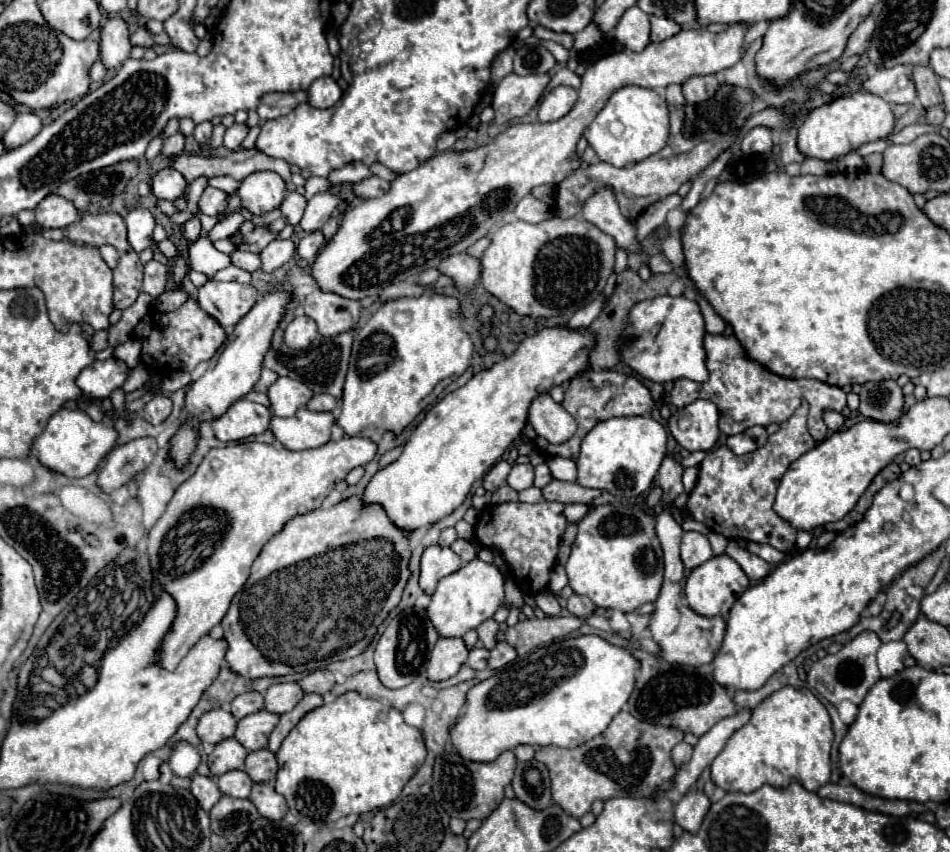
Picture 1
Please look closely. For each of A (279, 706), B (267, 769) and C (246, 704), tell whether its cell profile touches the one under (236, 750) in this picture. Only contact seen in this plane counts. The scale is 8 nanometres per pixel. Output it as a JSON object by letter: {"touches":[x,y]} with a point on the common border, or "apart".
{"A":"apart","B":{"touches":[244,760]},"C":"apart"}

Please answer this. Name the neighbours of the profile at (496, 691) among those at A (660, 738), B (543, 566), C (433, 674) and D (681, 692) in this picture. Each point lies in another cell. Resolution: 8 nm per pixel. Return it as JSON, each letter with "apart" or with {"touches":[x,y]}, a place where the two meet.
{"A":{"touches":[585,741]},"B":"apart","C":"apart","D":{"touches":[634,676]}}

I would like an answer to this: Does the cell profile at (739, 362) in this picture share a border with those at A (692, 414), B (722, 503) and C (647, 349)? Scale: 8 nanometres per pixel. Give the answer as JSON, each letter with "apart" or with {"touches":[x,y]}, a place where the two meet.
{"A":{"touches":[707,400]},"B":{"touches":[806,419]},"C":{"touches":[705,366]}}

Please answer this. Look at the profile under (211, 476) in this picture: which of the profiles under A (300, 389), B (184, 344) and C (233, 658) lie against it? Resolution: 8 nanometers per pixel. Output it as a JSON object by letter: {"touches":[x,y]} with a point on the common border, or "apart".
{"A":"apart","B":"apart","C":{"touches":[259,554]}}

